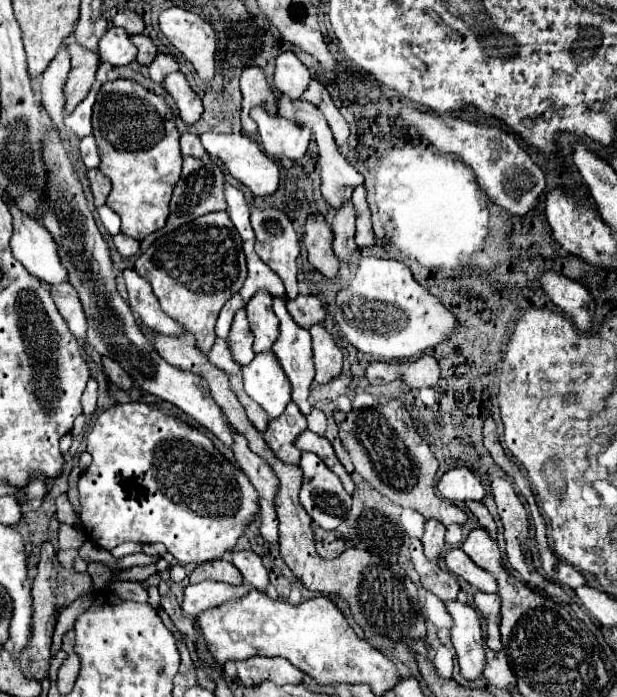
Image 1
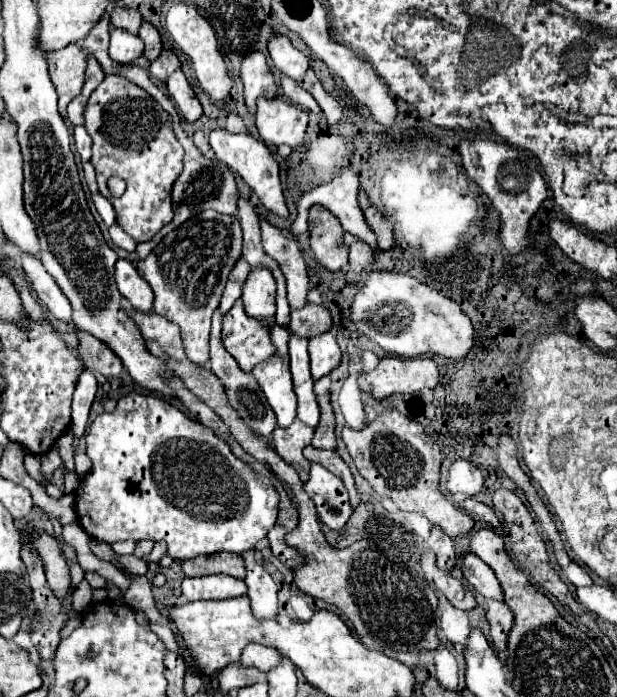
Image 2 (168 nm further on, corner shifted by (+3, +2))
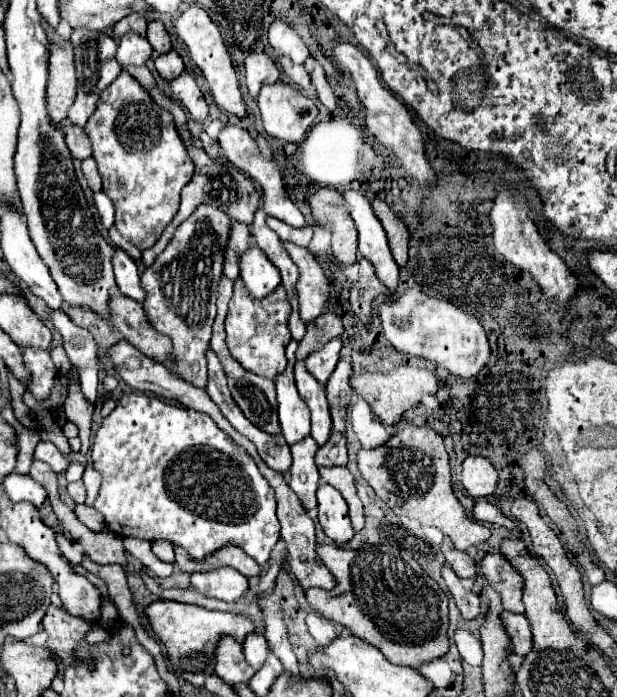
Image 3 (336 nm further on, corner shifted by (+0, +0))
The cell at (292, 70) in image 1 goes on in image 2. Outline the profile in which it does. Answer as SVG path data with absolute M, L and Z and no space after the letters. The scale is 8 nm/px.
M281 34L271 36L267 48L273 64L281 70L281 74L287 74L299 80L301 74L305 74L305 70L309 68L309 58L303 52L299 52L287 36L281 36Z

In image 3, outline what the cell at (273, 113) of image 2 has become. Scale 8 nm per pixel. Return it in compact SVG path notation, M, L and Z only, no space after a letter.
M276 82L276 84L266 84L260 94L258 94L258 106L260 106L260 114L262 114L262 124L264 124L264 130L280 140L280 142L302 142L306 138L306 132L312 128L314 124L314 118L318 114L316 110L316 104L306 96L302 94L300 90L284 84L284 82Z

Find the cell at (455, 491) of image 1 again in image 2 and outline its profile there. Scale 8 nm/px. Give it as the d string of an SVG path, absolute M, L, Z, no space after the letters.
M457 460L451 464L449 470L449 480L447 480L447 490L451 494L465 494L465 496L475 496L483 488L483 474L481 470L467 462L467 460Z

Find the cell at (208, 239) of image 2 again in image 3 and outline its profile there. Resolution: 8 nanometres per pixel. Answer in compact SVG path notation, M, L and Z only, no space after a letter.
M208 204L198 206L196 212L176 228L168 248L142 274L142 288L146 290L146 316L158 332L172 338L176 376L198 388L206 386L206 350L216 316L218 284L230 228L232 218L226 216L220 208Z

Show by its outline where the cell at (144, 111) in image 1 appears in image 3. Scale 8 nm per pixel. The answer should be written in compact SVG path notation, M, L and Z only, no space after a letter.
M122 70L120 76L100 94L98 106L94 114L88 118L84 130L92 140L94 148L92 156L98 164L98 172L104 182L102 190L114 202L118 232L140 250L154 246L164 228L168 226L168 222L172 222L172 218L176 216L180 206L180 190L190 182L194 172L192 160L188 160L186 148L174 128L172 114L162 110L148 96L148 92L128 72Z

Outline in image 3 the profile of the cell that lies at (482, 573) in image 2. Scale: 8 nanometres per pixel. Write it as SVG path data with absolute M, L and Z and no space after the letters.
M486 554L480 560L480 576L494 586L502 600L502 608L508 612L522 614L522 578L520 574L506 562L502 554Z

